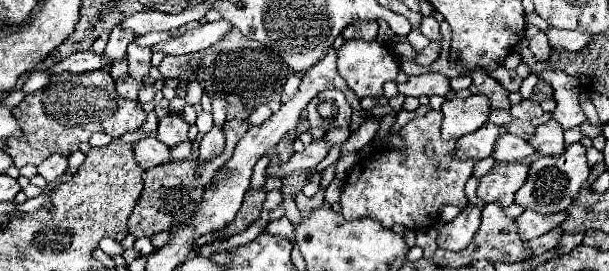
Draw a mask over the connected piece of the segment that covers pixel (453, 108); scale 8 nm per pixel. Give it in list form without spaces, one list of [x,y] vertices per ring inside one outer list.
[[[481,94],[469,96],[465,100],[455,96],[453,100],[443,102],[441,112],[445,116],[441,126],[441,136],[447,140],[447,138],[461,138],[481,128],[491,114],[491,106],[489,98]]]

